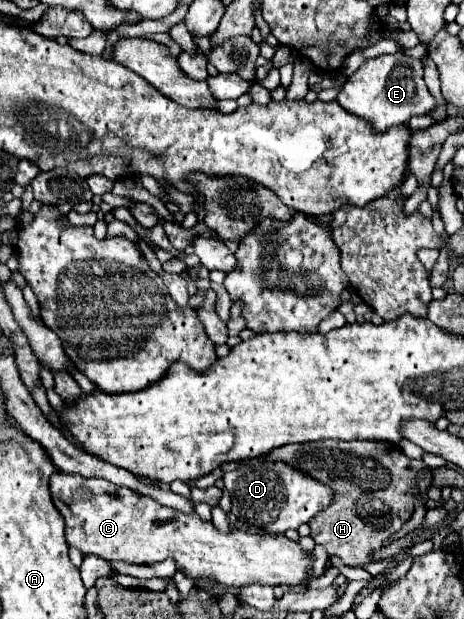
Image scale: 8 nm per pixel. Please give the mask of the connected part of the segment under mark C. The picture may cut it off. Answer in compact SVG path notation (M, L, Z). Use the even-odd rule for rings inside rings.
M52 474L50 494L54 506L66 522L66 542L84 556L94 554L106 560L122 560L138 566L152 566L166 558L176 562L176 570L198 580L216 580L228 588L260 582L266 586L282 586L286 590L302 590L308 586L306 570L312 554L304 552L298 542L286 536L252 534L244 530L220 532L212 522L204 522L196 512L184 514L142 496L130 488L116 486L100 478L84 478L76 474Z

